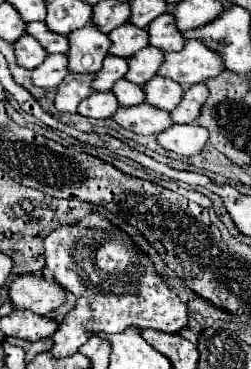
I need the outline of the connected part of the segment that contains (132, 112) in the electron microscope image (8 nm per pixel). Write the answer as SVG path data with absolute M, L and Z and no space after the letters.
M149 104L121 108L113 116L113 120L117 124L121 124L123 128L133 130L137 134L155 134L155 136L173 126L169 110L161 110L161 108L149 106Z

